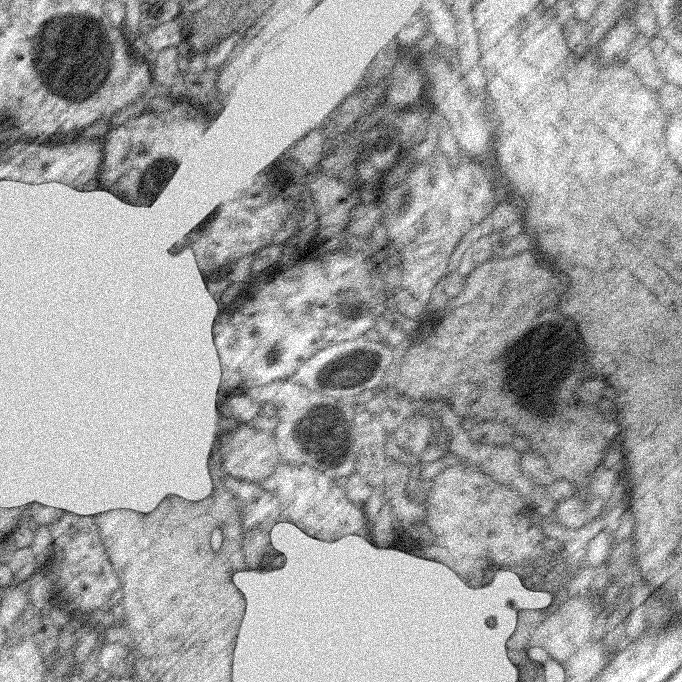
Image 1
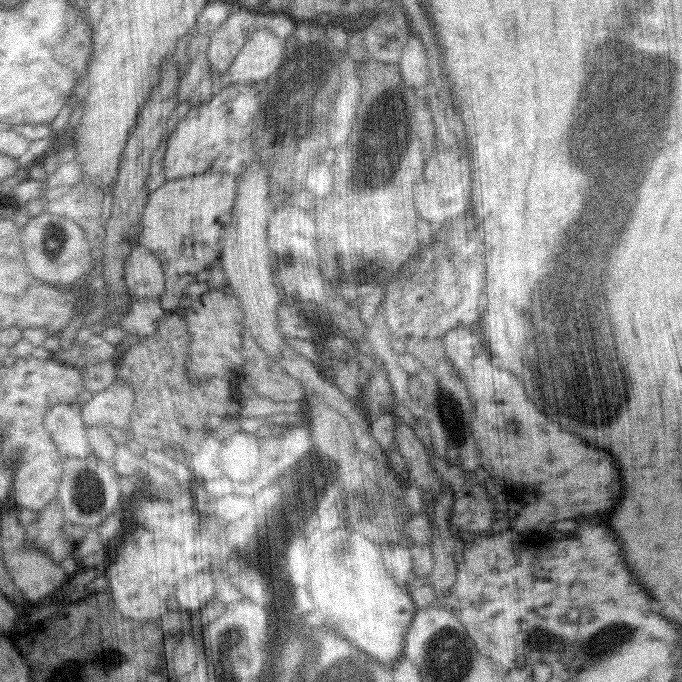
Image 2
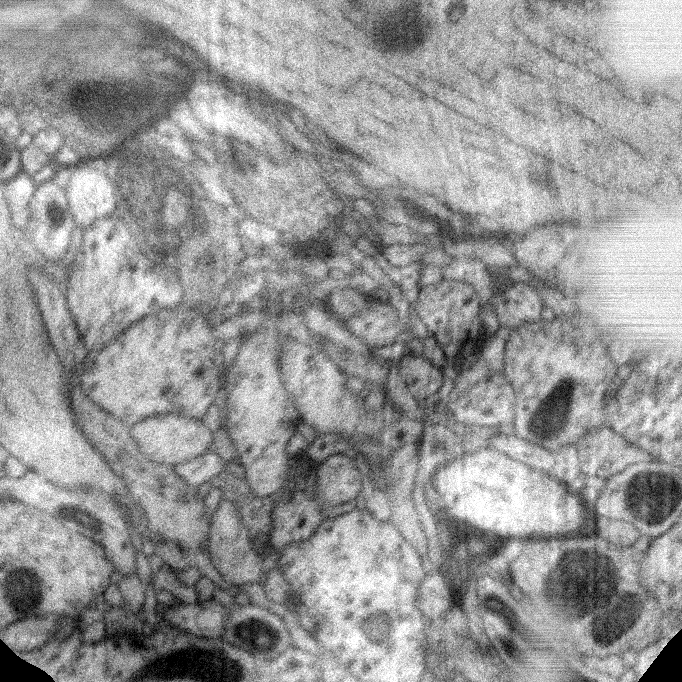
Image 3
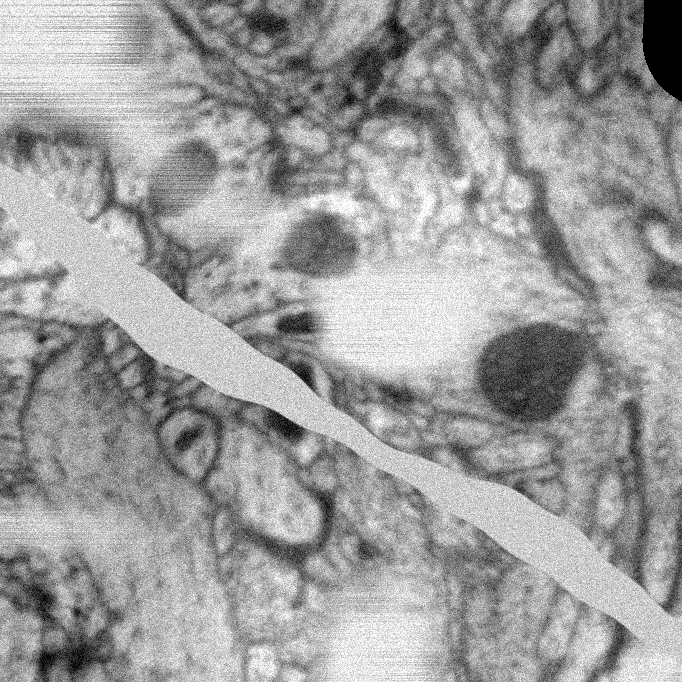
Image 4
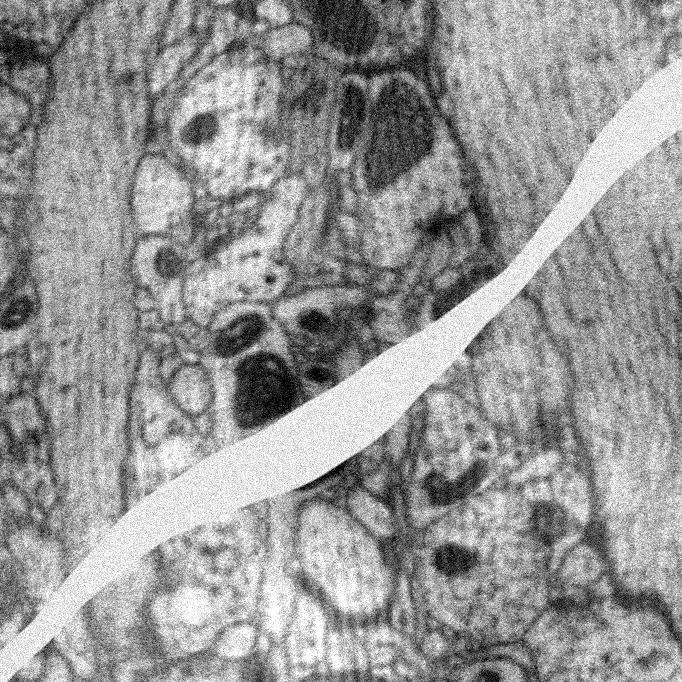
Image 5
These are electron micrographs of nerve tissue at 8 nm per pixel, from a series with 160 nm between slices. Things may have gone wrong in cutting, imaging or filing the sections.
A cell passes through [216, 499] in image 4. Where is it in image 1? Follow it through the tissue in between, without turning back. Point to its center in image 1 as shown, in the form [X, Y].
[314, 505]

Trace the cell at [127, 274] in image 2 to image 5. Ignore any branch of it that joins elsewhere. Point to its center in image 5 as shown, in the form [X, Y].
[162, 266]

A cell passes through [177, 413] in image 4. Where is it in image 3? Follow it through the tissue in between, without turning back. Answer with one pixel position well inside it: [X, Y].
[338, 480]

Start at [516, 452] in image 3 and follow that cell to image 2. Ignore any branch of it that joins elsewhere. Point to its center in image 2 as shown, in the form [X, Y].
[397, 559]

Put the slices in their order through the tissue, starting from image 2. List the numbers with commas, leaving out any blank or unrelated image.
2, 3, 5, 1, 4

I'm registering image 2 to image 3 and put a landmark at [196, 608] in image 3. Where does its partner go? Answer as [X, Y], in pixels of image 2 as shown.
[55, 404]

